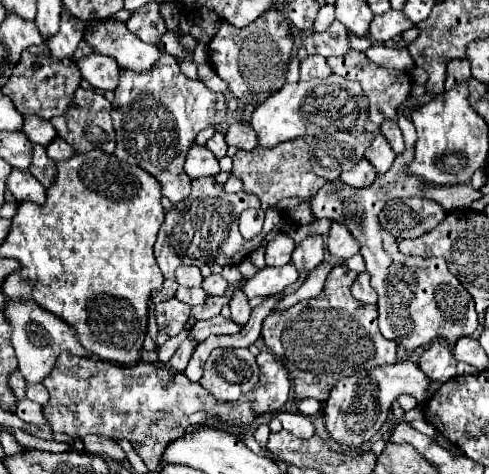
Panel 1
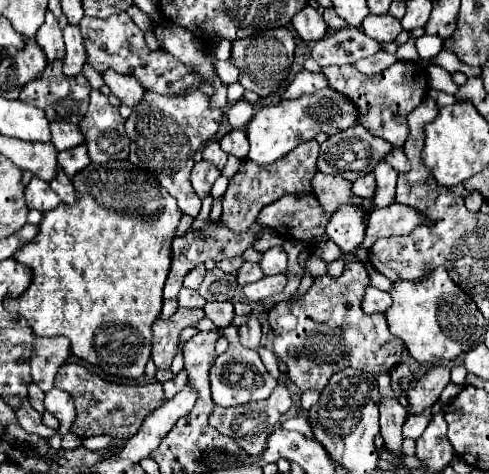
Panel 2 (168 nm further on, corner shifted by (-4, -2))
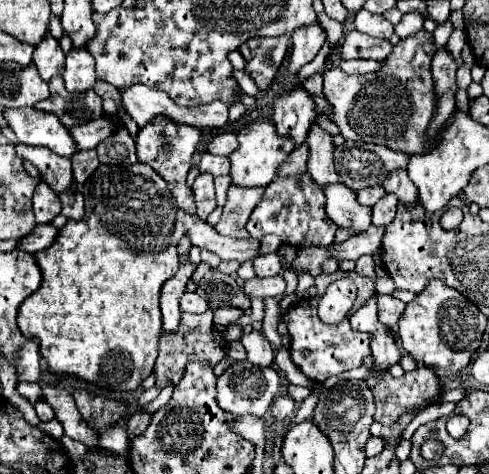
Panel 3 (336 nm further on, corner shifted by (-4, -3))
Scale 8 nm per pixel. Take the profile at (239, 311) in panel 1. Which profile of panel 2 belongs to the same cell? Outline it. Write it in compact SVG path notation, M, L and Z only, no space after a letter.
M253 314L249 316L247 324L239 326L239 336L241 336L243 346L247 346L251 350L261 348L261 326L259 326L259 322L257 322L257 318Z

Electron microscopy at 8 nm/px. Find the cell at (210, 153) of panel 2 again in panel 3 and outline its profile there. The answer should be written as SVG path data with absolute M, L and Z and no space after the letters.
M203 153L199 169L201 169L201 173L211 173L213 177L227 175L229 169L231 169L229 157L217 157L217 155L211 155L211 153Z

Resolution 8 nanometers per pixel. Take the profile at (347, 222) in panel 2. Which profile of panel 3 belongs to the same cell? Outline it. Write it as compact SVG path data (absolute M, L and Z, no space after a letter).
M327 185L323 189L327 197L327 215L331 221L337 223L341 229L351 229L355 235L367 231L371 225L371 207L363 207L357 203L355 191L351 191L347 185Z

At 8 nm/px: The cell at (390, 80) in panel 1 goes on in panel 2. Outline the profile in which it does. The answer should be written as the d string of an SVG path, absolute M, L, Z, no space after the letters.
M395 62L385 72L363 76L353 66L325 66L323 74L333 90L349 98L357 108L359 124L371 134L387 140L393 146L403 146L409 136L407 114L411 114L427 94L427 70L415 62Z

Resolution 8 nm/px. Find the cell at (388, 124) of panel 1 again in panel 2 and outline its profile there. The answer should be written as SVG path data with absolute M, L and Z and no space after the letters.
M393 148L393 152L387 154L385 160L387 160L387 164L393 166L393 170L397 170L397 172L409 172L409 170L411 170L409 160L407 160L407 156L403 154L403 150L395 150L395 148Z

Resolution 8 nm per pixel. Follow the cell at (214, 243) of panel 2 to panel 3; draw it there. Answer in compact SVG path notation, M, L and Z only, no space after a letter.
M187 263L187 265L181 265L179 271L163 283L163 289L161 289L161 313L163 313L163 331L175 331L177 325L179 325L179 315L181 315L181 309L179 309L179 299L181 295L185 293L185 283L191 279L195 271L195 265L193 263Z

